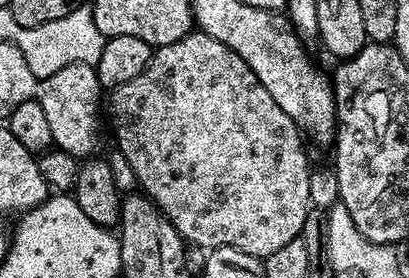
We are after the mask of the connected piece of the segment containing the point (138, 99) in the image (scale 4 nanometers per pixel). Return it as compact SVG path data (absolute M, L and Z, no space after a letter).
M187 34L174 44L155 47L150 64L134 80L117 86L109 98L106 114L112 117L112 134L121 156L140 181L139 189L174 224L185 243L193 242L204 252L229 246L263 260L300 237L312 206L312 170L304 151L305 139L238 52L214 36Z

